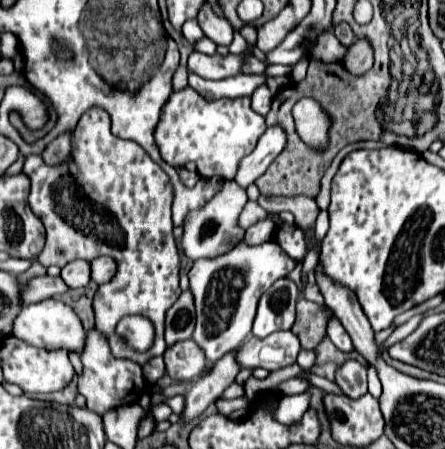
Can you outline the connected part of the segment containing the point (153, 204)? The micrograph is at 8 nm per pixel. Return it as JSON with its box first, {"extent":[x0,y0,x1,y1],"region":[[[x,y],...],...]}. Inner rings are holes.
{"extent":[21,109,181,365],"region":[[[89,109],[73,133],[75,147],[63,167],[49,167],[41,163],[39,155],[29,155],[21,171],[31,179],[29,205],[47,229],[47,243],[39,255],[45,267],[63,267],[70,258],[91,261],[109,255],[115,259],[117,271],[113,279],[95,293],[95,327],[105,331],[113,355],[143,365],[151,357],[163,355],[165,311],[181,295],[181,255],[171,223],[173,185],[141,145],[115,137],[109,123],[105,111]],[[127,315],[143,315],[153,323],[155,339],[147,353],[137,353],[115,333],[115,323]]]}

